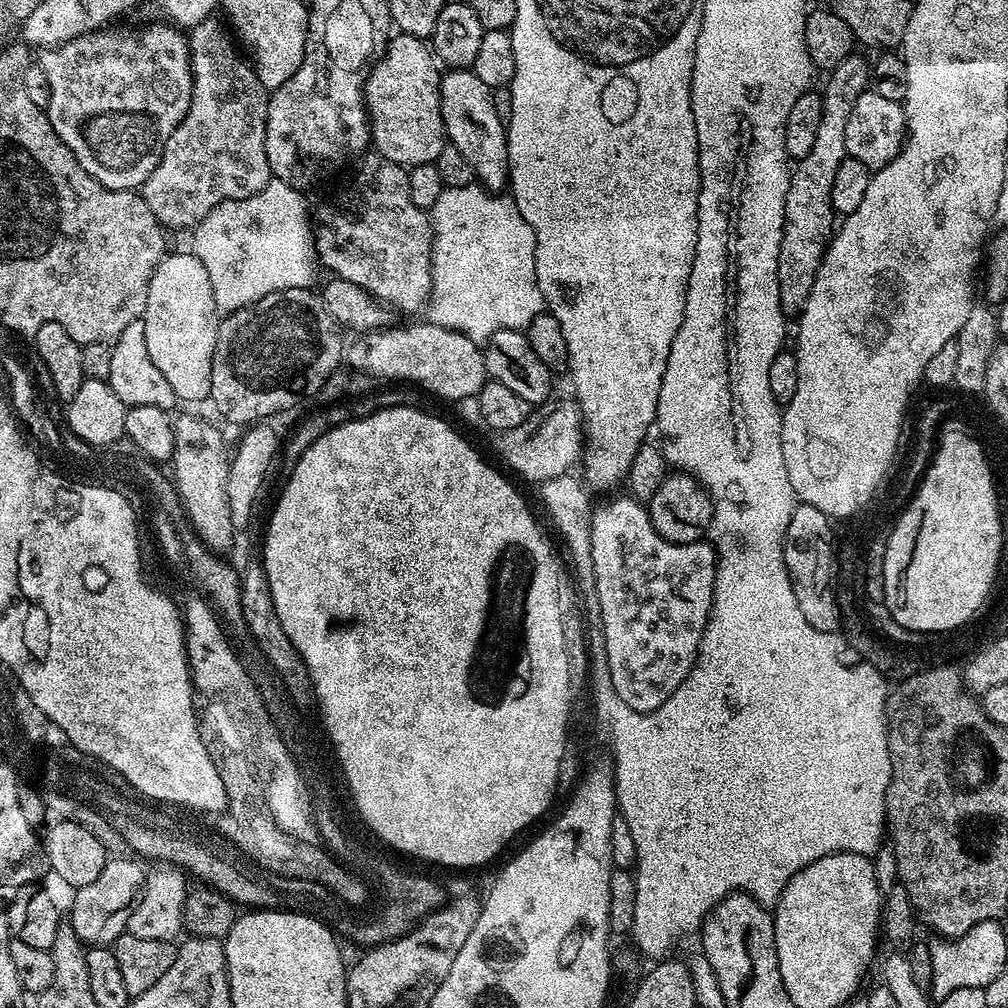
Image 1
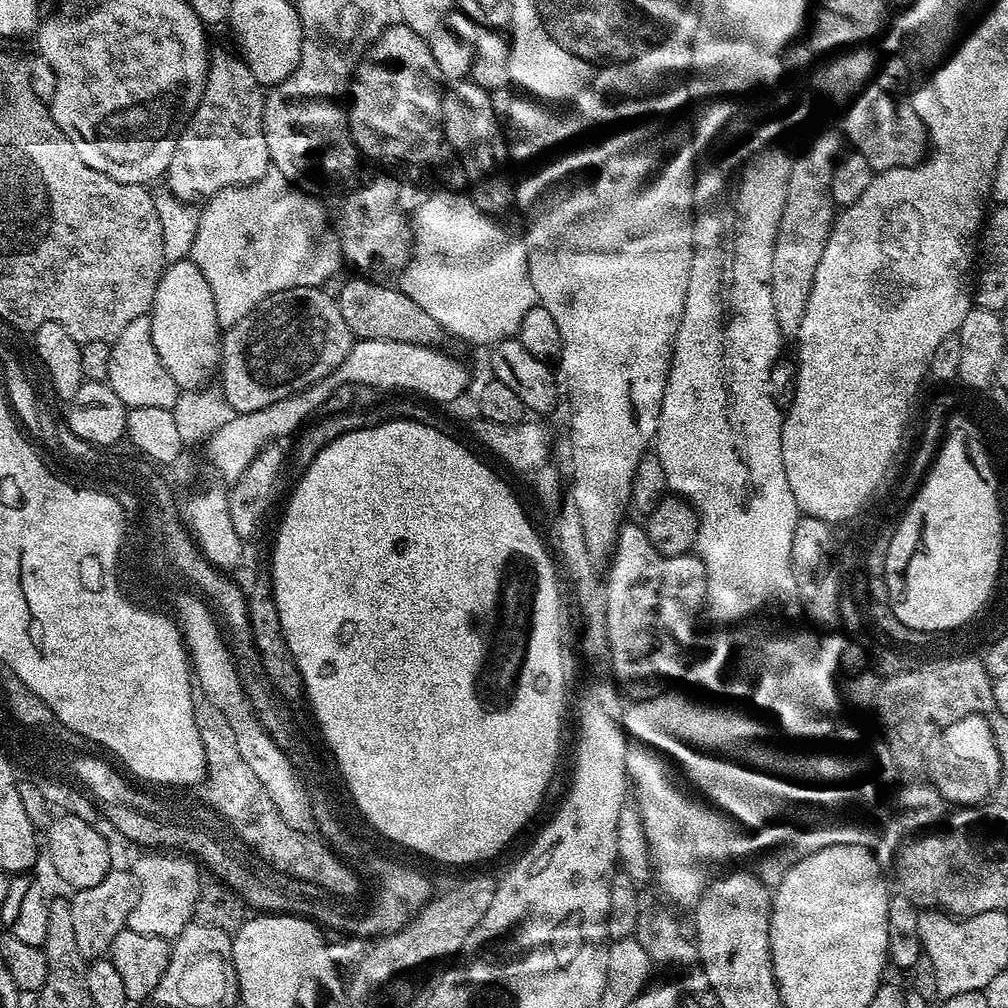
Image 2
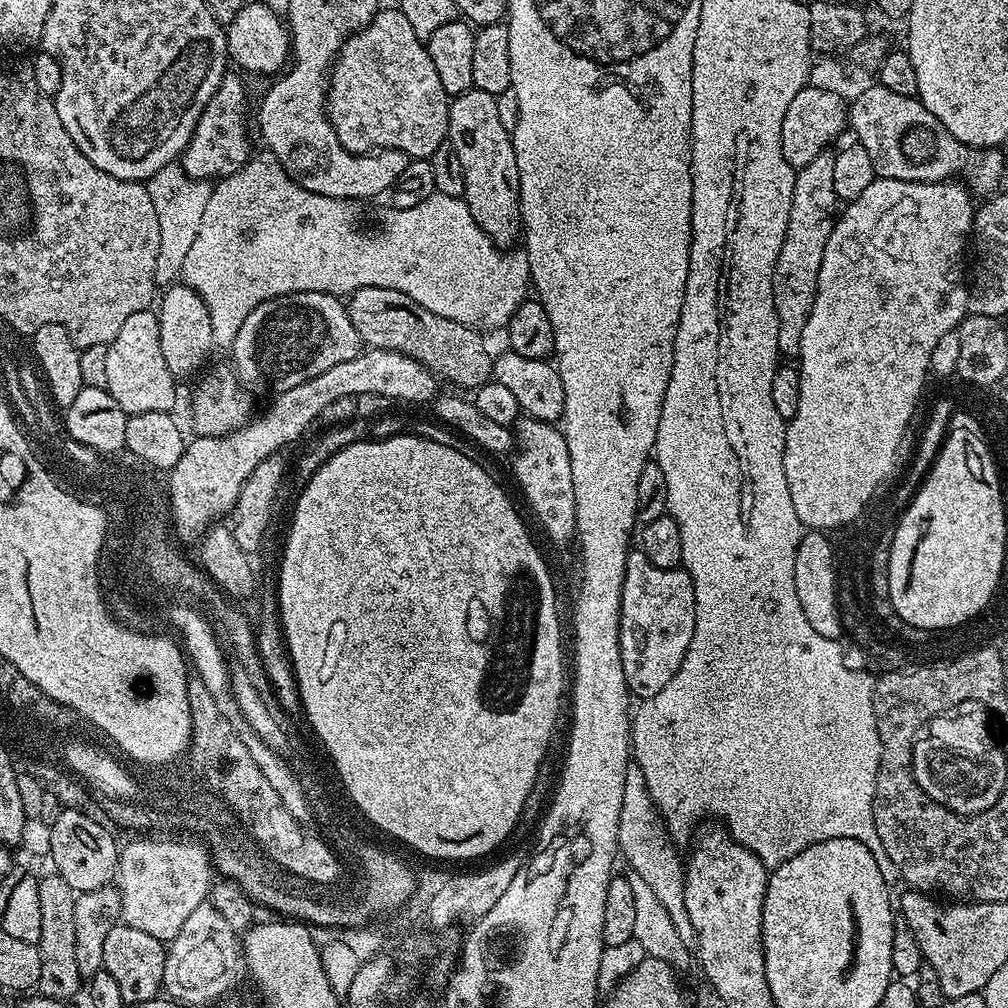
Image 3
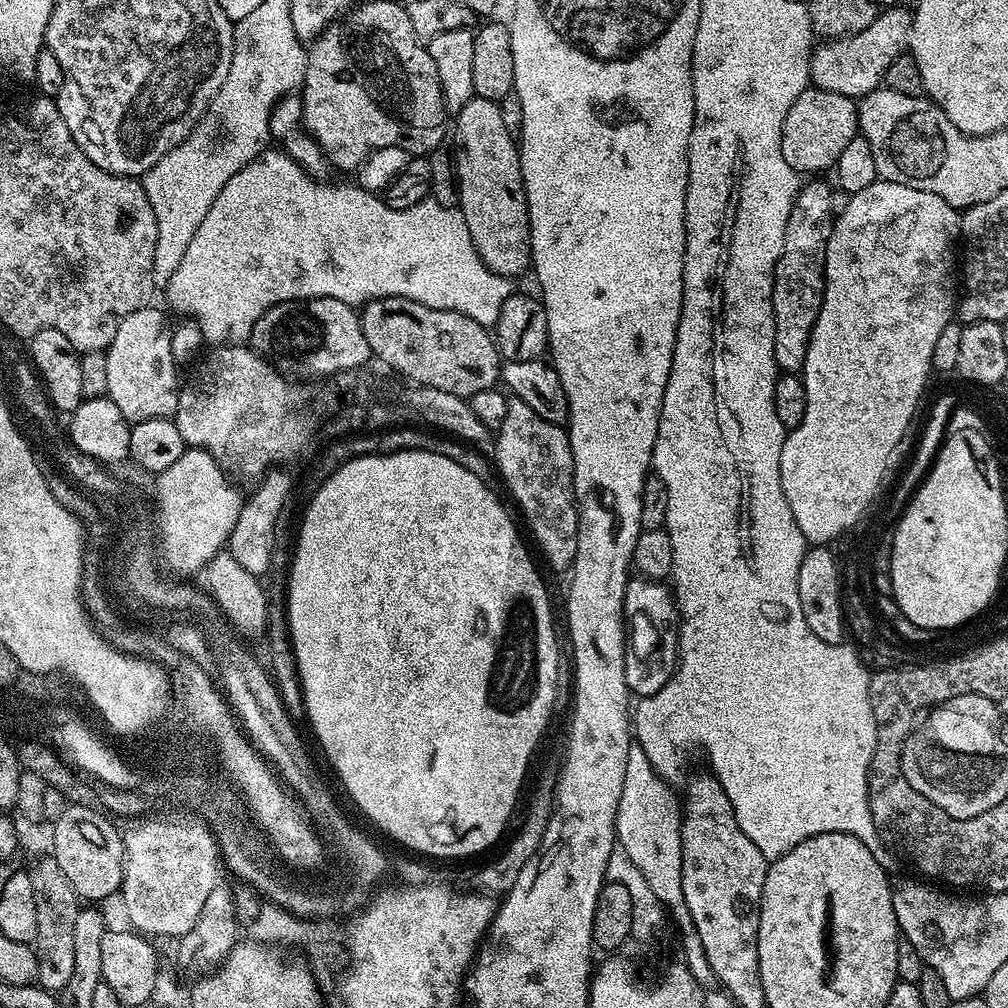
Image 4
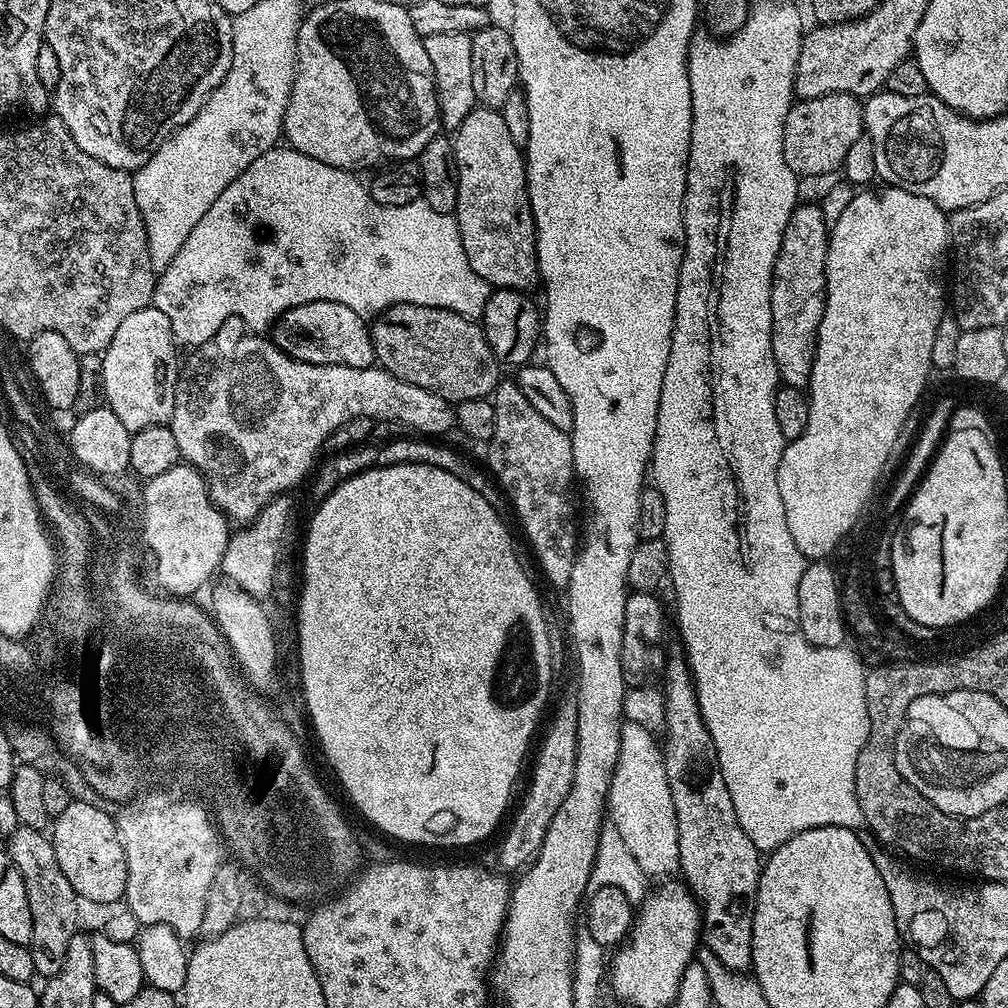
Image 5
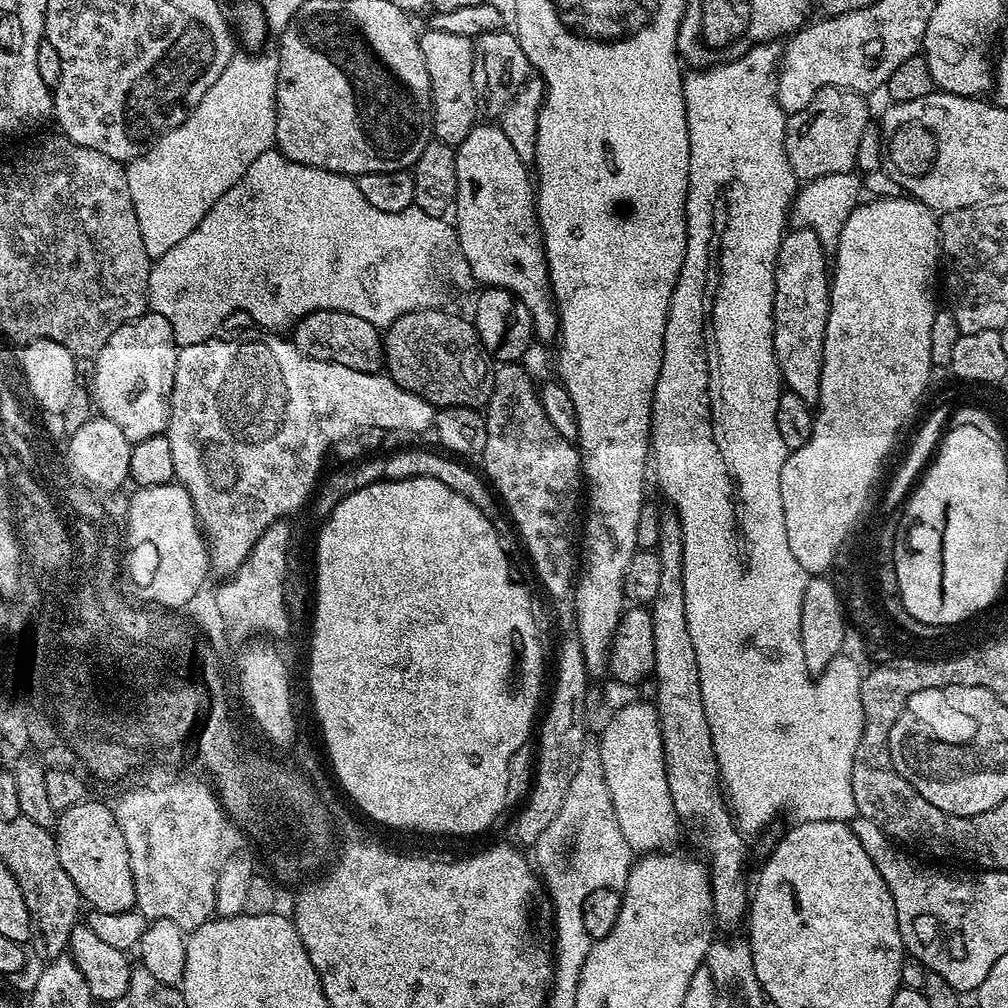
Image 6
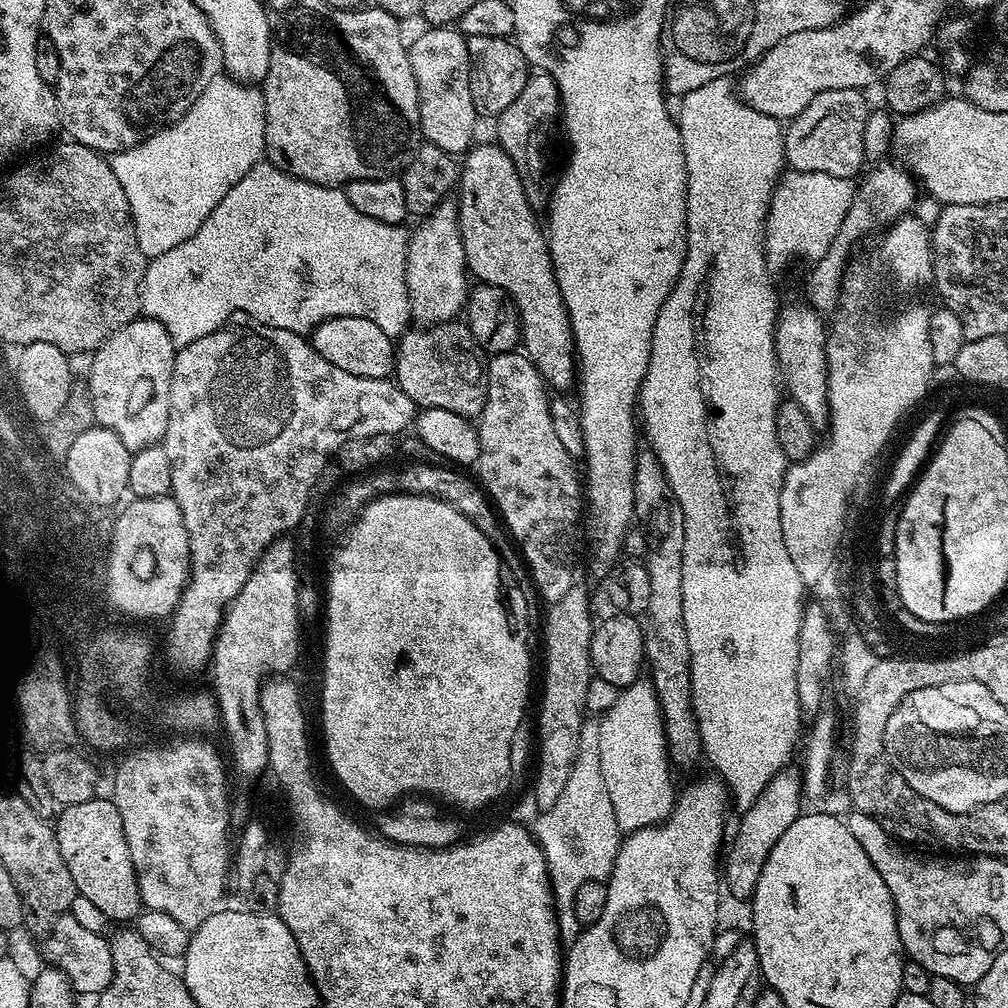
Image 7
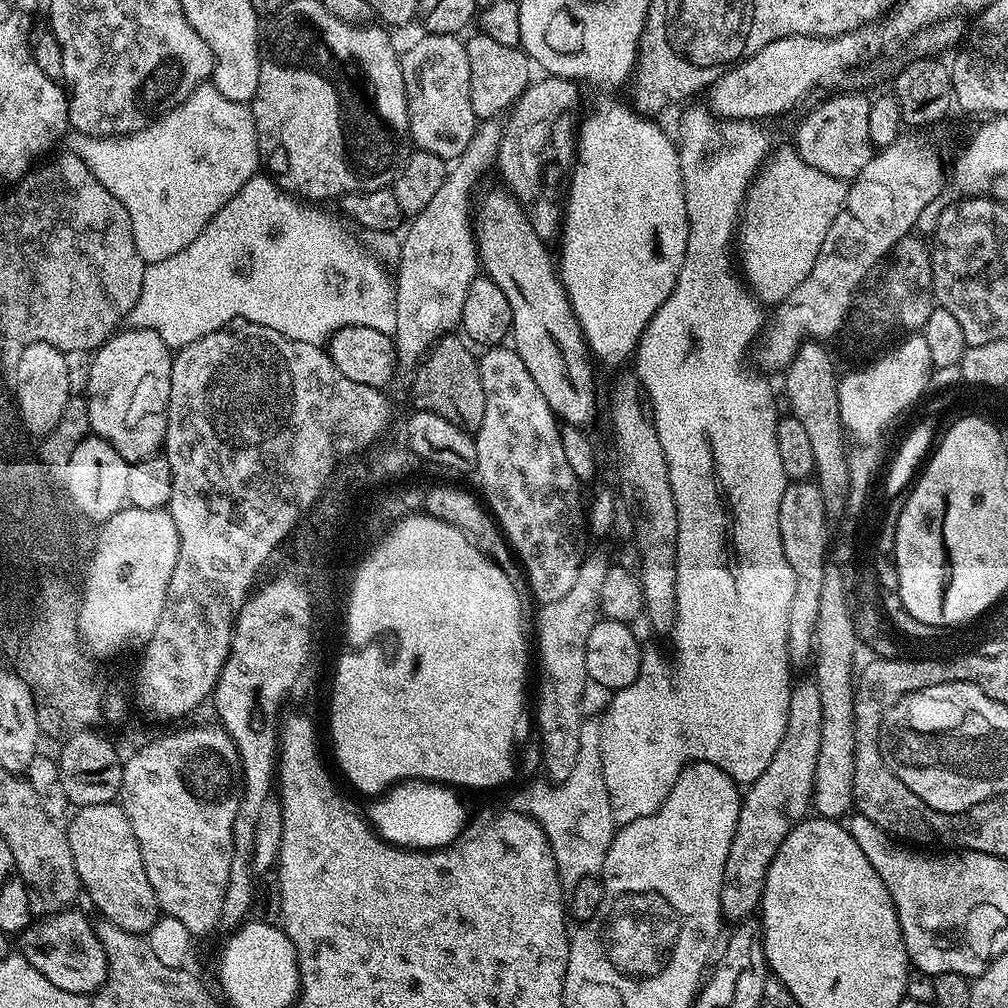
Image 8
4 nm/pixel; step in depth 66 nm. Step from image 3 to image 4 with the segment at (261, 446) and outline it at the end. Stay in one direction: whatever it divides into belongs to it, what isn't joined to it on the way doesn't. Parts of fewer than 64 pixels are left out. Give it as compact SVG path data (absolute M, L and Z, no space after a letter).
M185 447L182 458L155 477L154 512L163 523L163 563L181 572L181 577L191 577L191 572L199 574L206 562L227 545L234 522L238 522L242 495L224 476L225 469L209 452Z

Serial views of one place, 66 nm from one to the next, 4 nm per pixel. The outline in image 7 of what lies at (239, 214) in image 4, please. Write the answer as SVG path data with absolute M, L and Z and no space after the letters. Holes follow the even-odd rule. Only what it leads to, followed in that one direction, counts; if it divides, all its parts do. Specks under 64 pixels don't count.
M261 162L255 164L250 170L246 170L246 174L242 178L242 182L238 182L232 187L236 192L242 192L242 260L236 260L236 272L214 272L216 266L210 266L210 256L194 256L194 244L189 240L186 242L178 242L178 246L174 246L174 250L166 250L166 254L158 254L151 257L148 262L148 269L144 275L144 287L140 298L140 307L143 313L152 320L160 320L166 326L166 334L170 334L173 344L177 349L182 349L190 342L194 342L198 338L206 338L206 334L211 332L219 332L229 323L228 315L231 312L245 312L248 316L253 316L257 325L265 328L277 328L278 330L290 330L291 332L299 332L301 334L311 333L312 329L317 328L323 320L329 320L335 316L349 316L350 318L370 318L370 322L374 322L374 326L378 326L378 330L382 330L390 337L399 338L404 335L410 324L411 302L408 299L407 282L404 277L404 268L407 266L407 250L409 242L409 233L403 227L380 222L378 218L368 218L366 214L362 214L362 210L358 210L350 202L347 191L343 187L333 186L330 184L315 184L309 180L300 180L297 176L290 175L280 168L276 168L273 164ZM280 200L292 200L292 232L288 232L288 254L292 256L292 286L286 286L284 282L280 282L280 270L278 270L278 246L284 246L284 236L278 236L278 204Z

